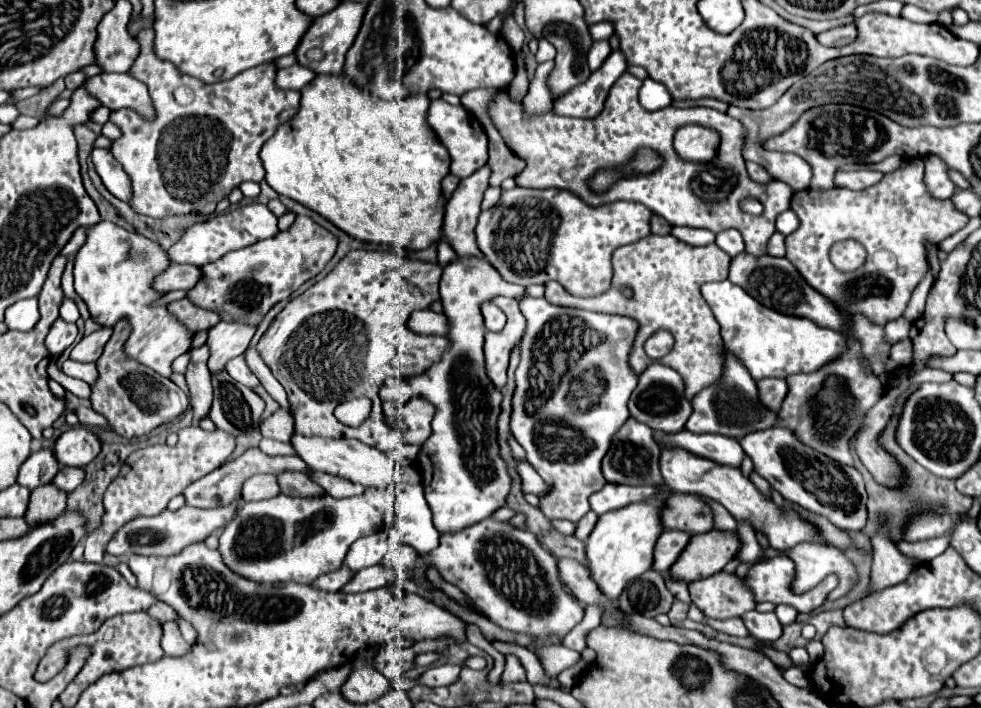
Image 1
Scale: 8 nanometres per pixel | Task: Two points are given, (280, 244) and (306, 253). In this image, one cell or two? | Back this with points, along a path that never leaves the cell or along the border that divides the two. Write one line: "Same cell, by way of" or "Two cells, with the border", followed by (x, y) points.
Same cell, by way of (305, 250)

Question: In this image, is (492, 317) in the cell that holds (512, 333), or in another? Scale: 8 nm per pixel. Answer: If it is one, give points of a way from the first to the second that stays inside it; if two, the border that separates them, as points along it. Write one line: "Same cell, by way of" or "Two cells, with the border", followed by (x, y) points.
Two cells, with the border (487, 331), (497, 333), (501, 332), (502, 325), (506, 325), (507, 322)

